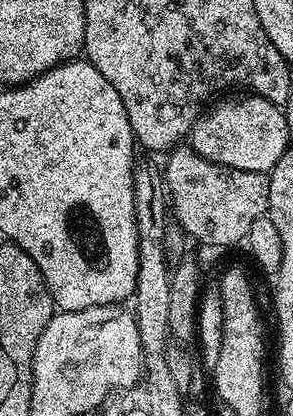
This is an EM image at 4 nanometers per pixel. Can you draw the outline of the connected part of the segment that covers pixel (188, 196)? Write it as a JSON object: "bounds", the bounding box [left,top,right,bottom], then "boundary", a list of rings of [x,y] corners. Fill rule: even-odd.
{"bounds":[164,144,268,246],"boundary":[[[182,144],[169,151],[164,170],[164,186],[172,214],[178,217],[183,231],[191,239],[206,246],[234,246],[245,239],[248,228],[260,220],[268,208],[268,177],[266,174],[244,172],[221,166],[198,157],[189,145]]]}

